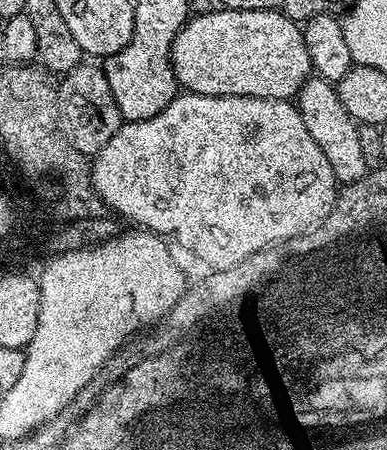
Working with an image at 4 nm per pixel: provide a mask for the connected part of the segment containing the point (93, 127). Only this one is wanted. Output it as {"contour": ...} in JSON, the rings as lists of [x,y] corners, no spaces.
{"contour":[[[80,64],[62,75],[59,82],[59,123],[73,148],[94,156],[109,144],[109,140],[113,140],[124,120],[117,108],[117,100],[113,100],[113,91],[109,88],[109,80],[105,80],[102,65],[87,65]]]}

